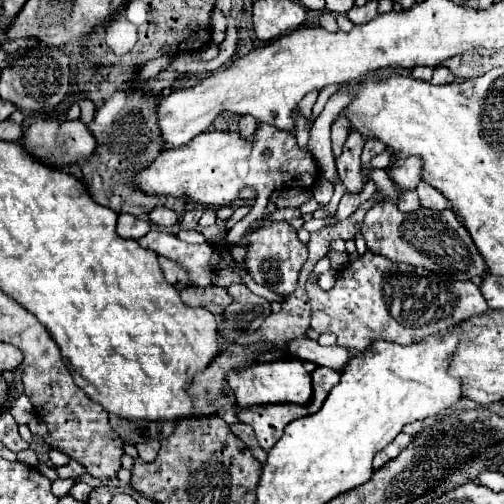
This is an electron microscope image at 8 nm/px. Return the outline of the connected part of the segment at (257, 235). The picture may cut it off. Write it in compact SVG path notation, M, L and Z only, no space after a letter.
M273 222L269 226L259 226L245 236L245 268L257 284L267 286L279 296L287 296L297 288L299 270L307 260L307 246L297 238L297 232L287 222Z

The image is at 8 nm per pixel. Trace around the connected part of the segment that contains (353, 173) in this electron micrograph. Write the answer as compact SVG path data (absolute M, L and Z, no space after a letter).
M355 130L349 132L343 152L337 158L337 172L339 172L339 178L343 180L347 192L359 192L363 188L363 174L361 174L359 156L361 156L365 142L367 142L367 138L361 138L361 134L357 134Z

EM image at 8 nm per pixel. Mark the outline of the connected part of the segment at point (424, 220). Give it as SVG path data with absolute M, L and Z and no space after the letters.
M385 196L377 202L363 220L361 234L367 240L367 248L377 252L391 262L405 262L411 266L423 266L431 272L449 276L453 280L471 280L473 276L485 274L485 260L479 254L475 242L471 240L465 226L457 220L451 208L437 212L419 208L415 212L403 214L397 210L397 204Z

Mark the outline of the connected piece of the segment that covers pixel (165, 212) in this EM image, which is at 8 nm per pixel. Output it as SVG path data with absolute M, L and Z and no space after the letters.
M153 208L149 212L149 220L157 226L173 226L173 224L177 224L179 216L169 208Z

